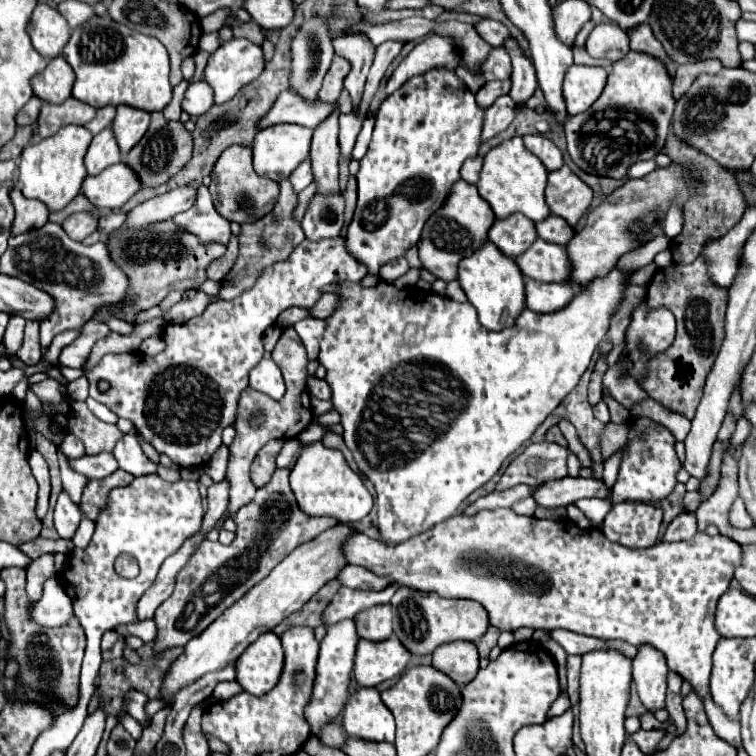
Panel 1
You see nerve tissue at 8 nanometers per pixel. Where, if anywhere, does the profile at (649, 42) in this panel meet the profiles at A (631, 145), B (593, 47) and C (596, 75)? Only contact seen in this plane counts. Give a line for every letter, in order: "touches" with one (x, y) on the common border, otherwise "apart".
A: touches (656, 57)
B: touches (629, 40)
C: apart

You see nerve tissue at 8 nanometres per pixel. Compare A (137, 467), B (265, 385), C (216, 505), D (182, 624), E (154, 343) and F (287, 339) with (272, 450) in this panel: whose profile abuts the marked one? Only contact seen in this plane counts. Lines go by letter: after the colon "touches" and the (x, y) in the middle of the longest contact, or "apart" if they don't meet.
A: apart
B: apart
C: apart
D: touches (268, 480)
E: apart
F: touches (255, 457)

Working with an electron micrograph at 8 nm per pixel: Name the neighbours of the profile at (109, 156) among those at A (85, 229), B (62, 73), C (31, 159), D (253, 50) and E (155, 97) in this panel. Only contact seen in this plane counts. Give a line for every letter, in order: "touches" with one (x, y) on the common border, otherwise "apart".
A: apart
B: apart
C: touches (85, 155)
D: apart
E: apart

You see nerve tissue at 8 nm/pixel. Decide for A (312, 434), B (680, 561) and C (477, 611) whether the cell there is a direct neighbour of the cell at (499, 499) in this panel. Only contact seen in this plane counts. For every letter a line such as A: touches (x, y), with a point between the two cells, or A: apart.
A: apart
B: touches (486, 509)
C: apart

